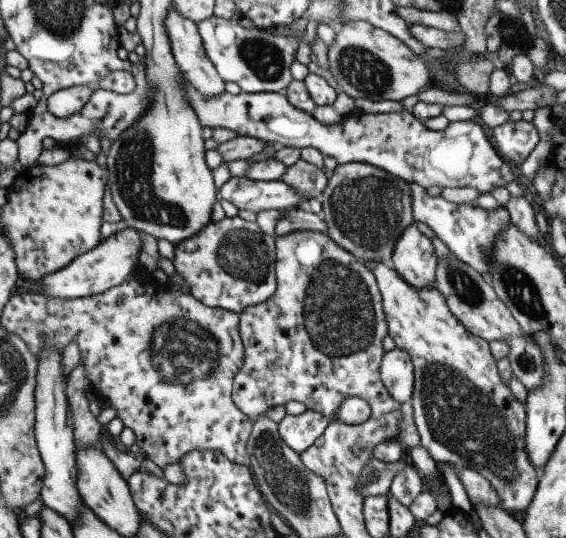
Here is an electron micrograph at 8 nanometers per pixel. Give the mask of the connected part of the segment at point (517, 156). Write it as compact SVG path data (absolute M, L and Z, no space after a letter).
M522 119L516 122L507 120L500 126L492 128L491 133L497 152L499 151L505 162L509 160L517 164L524 164L539 139L536 127Z

